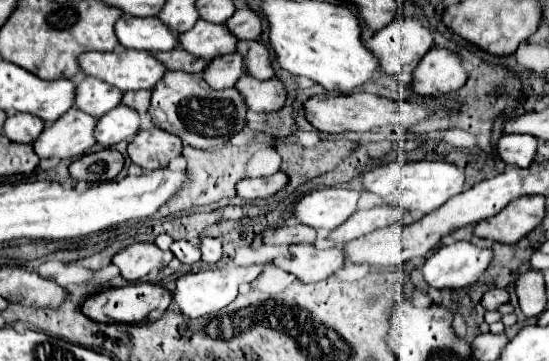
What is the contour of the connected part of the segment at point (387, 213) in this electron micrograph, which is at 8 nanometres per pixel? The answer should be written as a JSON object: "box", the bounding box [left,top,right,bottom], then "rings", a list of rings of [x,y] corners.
{"box":[329,205,415,245],"rings":[[[377,205],[377,207],[353,213],[351,219],[347,219],[343,225],[339,225],[329,235],[329,239],[343,245],[343,243],[363,237],[375,229],[389,227],[393,223],[413,223],[413,221],[415,221],[415,217],[411,213],[407,213],[405,209],[395,209],[395,205]]]}

